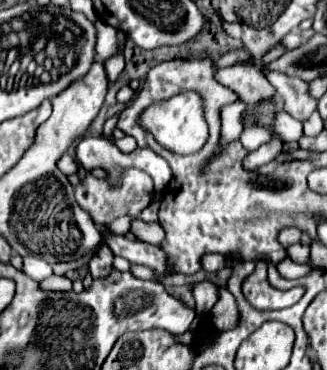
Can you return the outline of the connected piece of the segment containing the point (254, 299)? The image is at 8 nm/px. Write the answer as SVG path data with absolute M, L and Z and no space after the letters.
M256 269L242 283L244 297L256 309L284 309L284 307L292 307L294 303L300 301L304 291L306 291L304 287L294 287L290 291L278 291L278 289L274 289L268 283L266 271L256 271Z

